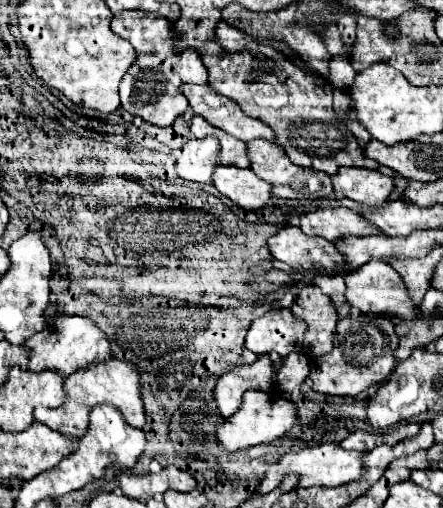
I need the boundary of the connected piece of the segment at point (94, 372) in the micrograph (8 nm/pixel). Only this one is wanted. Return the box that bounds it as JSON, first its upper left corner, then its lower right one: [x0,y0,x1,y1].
[34,358,146,442]

